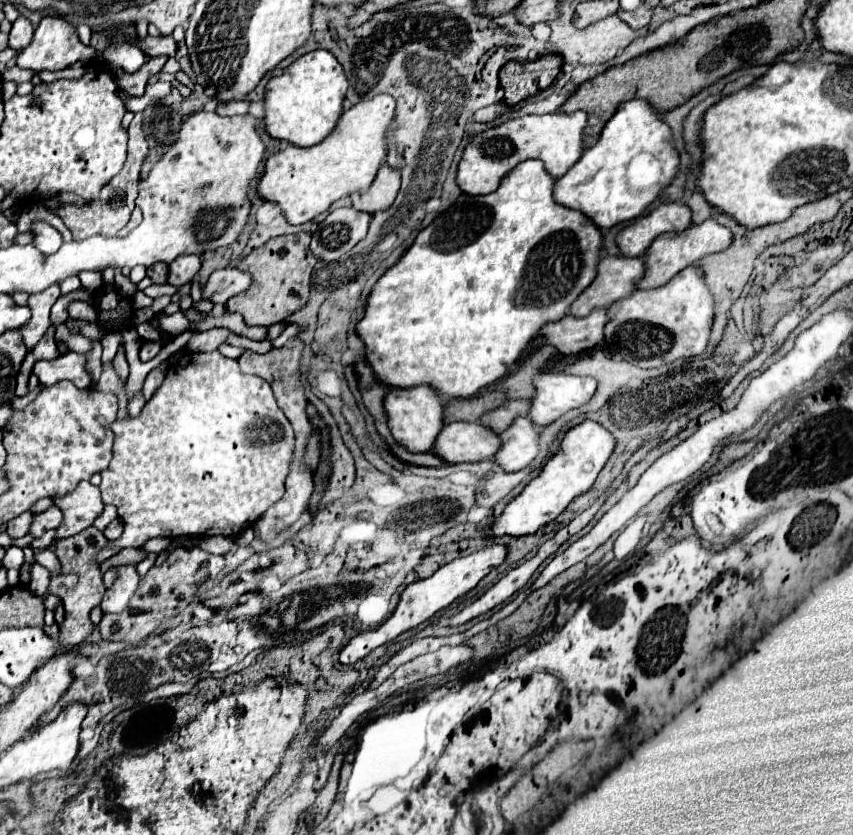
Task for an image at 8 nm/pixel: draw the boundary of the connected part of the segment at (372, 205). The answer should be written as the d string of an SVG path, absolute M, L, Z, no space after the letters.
M383 165L367 193L353 193L351 195L353 207L357 211L365 211L369 215L375 215L379 211L387 211L399 193L399 185L401 185L401 177L399 177L397 169Z

